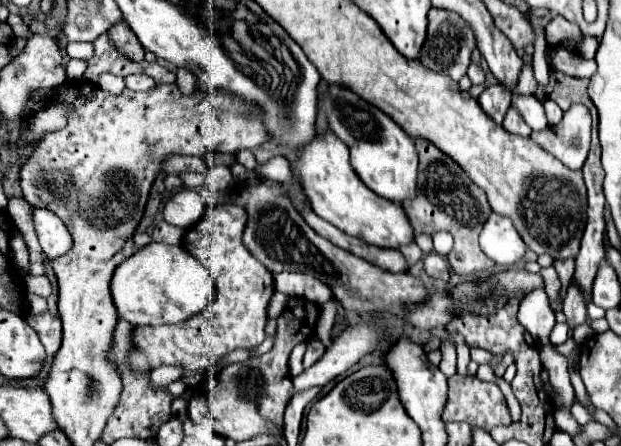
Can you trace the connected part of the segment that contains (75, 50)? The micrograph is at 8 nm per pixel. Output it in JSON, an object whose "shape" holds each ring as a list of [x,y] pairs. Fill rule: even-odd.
{"shape":[[[69,42],[67,54],[71,58],[85,58],[85,60],[89,60],[95,54],[95,48],[93,48],[93,42]]]}

